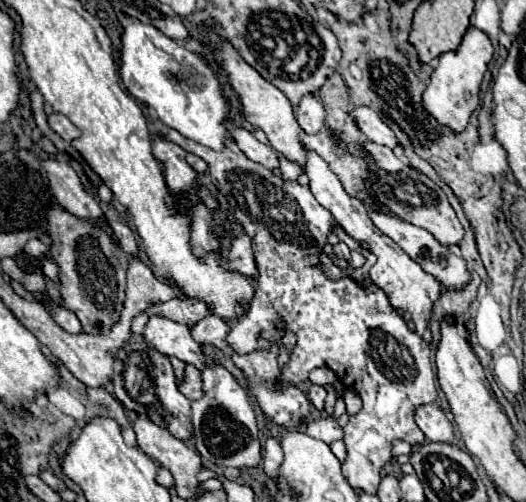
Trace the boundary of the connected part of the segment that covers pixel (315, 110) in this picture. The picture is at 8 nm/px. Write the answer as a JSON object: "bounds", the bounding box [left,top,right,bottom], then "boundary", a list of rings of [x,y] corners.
{"bounds":[295,94,325,134],"boundary":[[[315,94],[305,96],[297,108],[295,118],[303,132],[317,134],[325,126],[325,110],[323,110],[321,100]]]}

